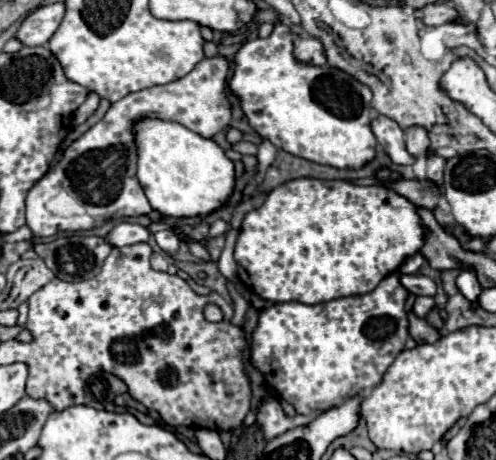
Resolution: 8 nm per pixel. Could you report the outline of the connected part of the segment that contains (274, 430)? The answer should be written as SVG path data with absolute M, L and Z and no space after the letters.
M268 400L260 410L258 410L258 424L262 426L262 432L266 438L276 438L296 426L304 426L312 422L316 416L320 416L324 410L314 410L314 414L296 414L296 416L286 416L278 400Z

